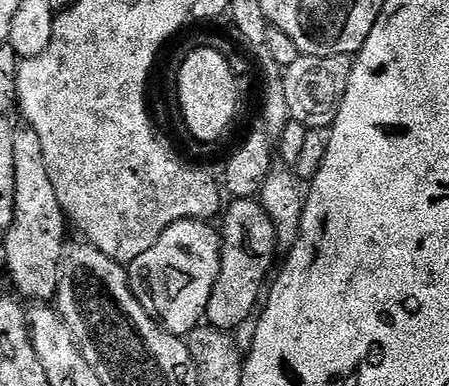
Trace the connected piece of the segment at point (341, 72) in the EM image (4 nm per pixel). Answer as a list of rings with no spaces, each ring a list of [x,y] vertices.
[[[302,55],[295,63],[284,66],[283,88],[292,120],[305,125],[306,130],[329,129],[339,115],[339,107],[347,95],[347,83],[351,83],[353,57],[331,55],[330,57],[306,57]]]

